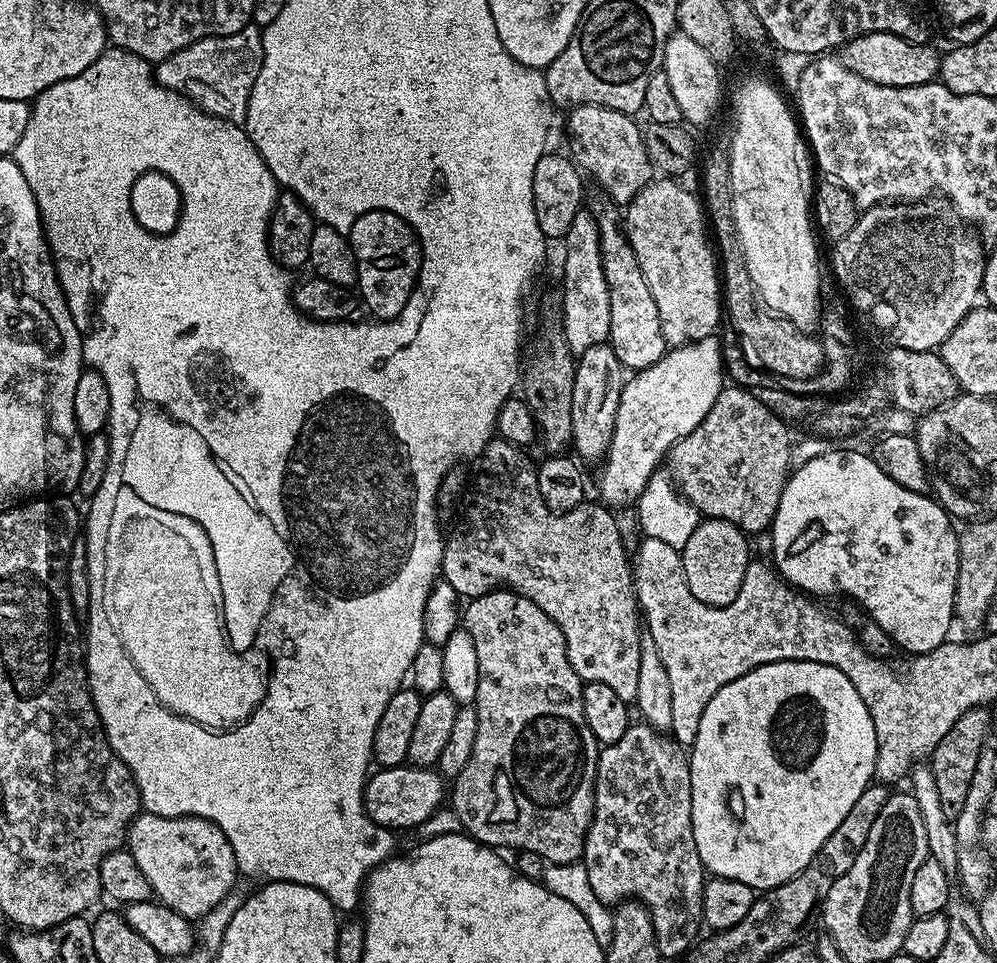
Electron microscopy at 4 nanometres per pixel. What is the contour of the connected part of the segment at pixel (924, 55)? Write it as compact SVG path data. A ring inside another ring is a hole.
M875 32L849 40L842 49L842 59L851 72L870 82L899 88L922 86L933 83L940 74L941 53L932 47L931 43L915 44L889 32Z

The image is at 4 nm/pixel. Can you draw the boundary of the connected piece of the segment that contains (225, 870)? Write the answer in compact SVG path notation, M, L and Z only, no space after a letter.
M141 811L128 827L126 851L138 862L138 870L146 874L153 897L193 922L214 910L237 887L236 859L226 834L197 816L170 818Z

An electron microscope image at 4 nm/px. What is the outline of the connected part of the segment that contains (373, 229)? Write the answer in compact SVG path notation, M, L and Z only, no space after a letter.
M374 210L362 214L350 233L356 259L356 284L361 301L368 303L377 321L393 320L402 314L420 275L420 241L410 225L398 214Z

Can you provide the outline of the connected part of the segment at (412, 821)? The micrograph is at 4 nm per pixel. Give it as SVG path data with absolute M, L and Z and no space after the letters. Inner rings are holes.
M380 768L369 775L364 786L364 809L375 824L383 828L414 830L430 814L439 811L446 800L446 780L439 771L430 768Z

